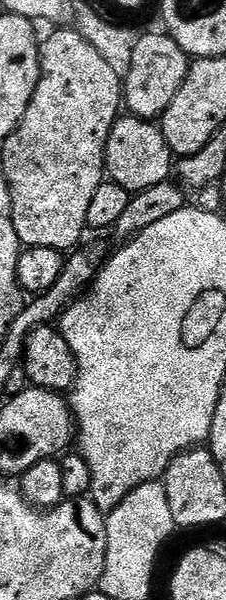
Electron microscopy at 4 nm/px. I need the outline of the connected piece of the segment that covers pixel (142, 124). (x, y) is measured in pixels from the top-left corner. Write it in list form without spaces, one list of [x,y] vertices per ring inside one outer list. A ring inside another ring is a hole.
[[[127,113],[116,119],[107,138],[105,171],[110,182],[121,185],[132,193],[153,189],[153,185],[161,185],[172,178],[173,152],[165,141],[162,130],[154,122]]]

